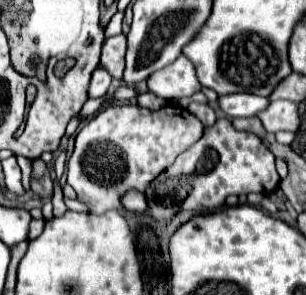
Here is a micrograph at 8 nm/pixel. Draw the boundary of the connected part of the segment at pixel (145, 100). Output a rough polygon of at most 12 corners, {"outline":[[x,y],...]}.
{"outline":[[138,94],[137,104],[150,110],[160,110],[166,100],[152,94]]}

